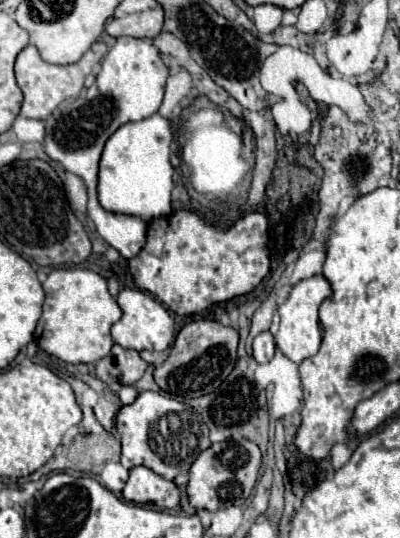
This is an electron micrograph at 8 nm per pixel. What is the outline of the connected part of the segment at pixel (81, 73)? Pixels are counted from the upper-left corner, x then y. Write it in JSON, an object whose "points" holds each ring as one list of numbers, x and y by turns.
{"points":[[96,43,96,45,92,45,92,49,78,63,50,65,50,63,42,61,42,57,38,55,38,49,34,49,34,45,28,45,26,49,22,49,18,59,16,59,16,81,18,81,18,87,24,93,24,103,22,103,22,109,20,109,20,117,46,119,62,101,66,101,70,97,78,97,82,87,84,87,86,75,94,71,96,63,102,61,104,55,106,55,106,45]]}

